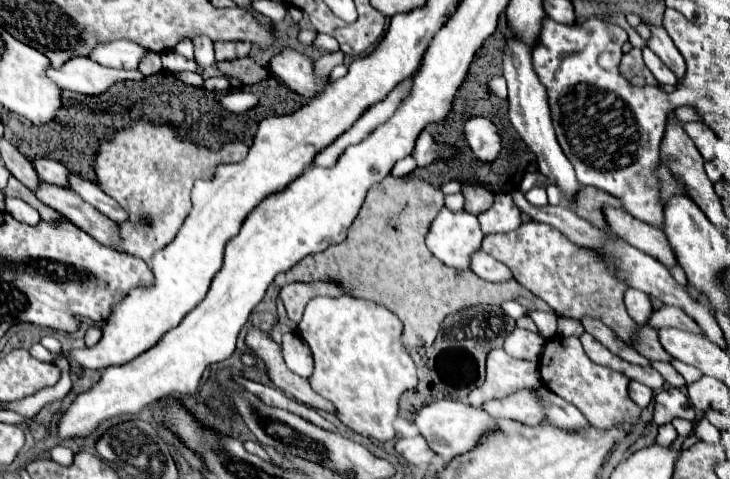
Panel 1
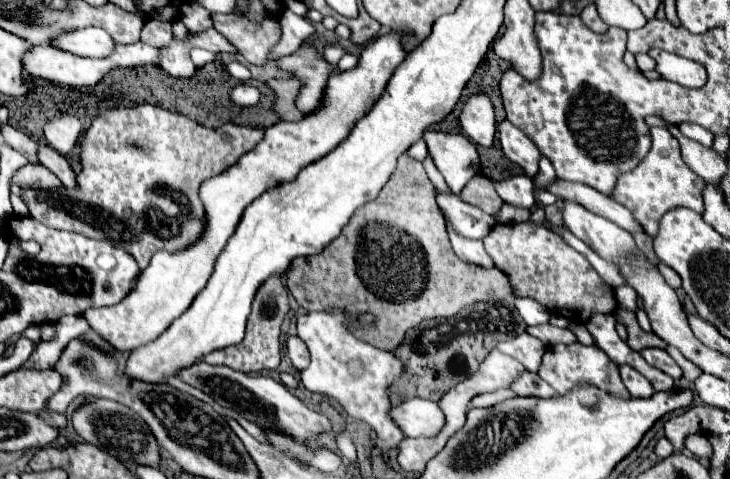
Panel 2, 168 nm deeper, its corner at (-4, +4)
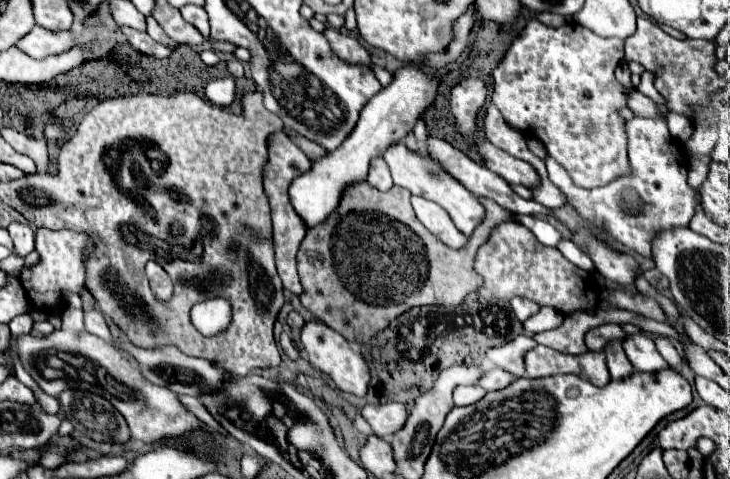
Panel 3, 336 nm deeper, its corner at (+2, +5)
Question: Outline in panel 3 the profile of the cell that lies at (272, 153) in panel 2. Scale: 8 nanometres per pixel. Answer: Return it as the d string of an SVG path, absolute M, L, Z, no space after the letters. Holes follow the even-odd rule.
M156 261L146 263L146 275L148 275L150 287L152 287L156 299L160 303L170 301L172 299L172 293L174 293L174 283L172 283L170 275L164 269L160 269L160 265Z

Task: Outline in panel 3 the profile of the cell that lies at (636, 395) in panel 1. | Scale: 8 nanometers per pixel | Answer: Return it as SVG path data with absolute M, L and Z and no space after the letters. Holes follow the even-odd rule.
M608 343L604 353L606 353L606 363L608 363L608 369L610 369L610 375L614 381L626 379L628 375L636 373L620 343Z

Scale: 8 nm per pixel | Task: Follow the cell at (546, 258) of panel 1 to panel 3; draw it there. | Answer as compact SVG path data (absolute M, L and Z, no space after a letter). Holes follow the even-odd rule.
M506 221L492 229L490 239L478 249L476 271L484 277L484 289L496 299L526 297L540 307L550 305L564 315L594 311L600 303L600 287L596 285L594 275L570 263L556 247L542 245L518 221Z

